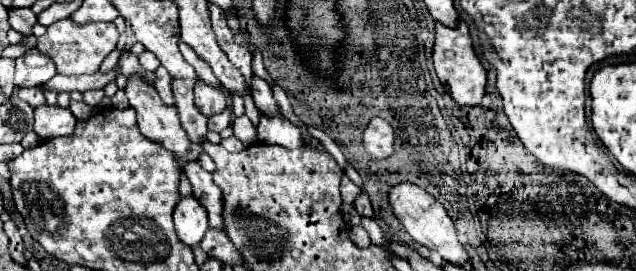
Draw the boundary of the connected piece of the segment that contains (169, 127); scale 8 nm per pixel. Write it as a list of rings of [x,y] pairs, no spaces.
[[[132,76],[128,78],[128,86],[126,86],[126,96],[130,100],[130,106],[136,110],[138,114],[138,126],[140,126],[140,132],[150,138],[152,142],[158,142],[162,144],[166,150],[170,150],[174,156],[176,156],[176,162],[180,166],[180,170],[184,168],[186,162],[192,162],[192,160],[198,160],[200,154],[202,154],[202,148],[200,146],[194,146],[194,142],[190,142],[190,138],[186,138],[186,130],[182,130],[182,124],[178,122],[178,112],[174,110],[174,106],[166,106],[156,88],[148,86],[142,78],[138,76]]]

